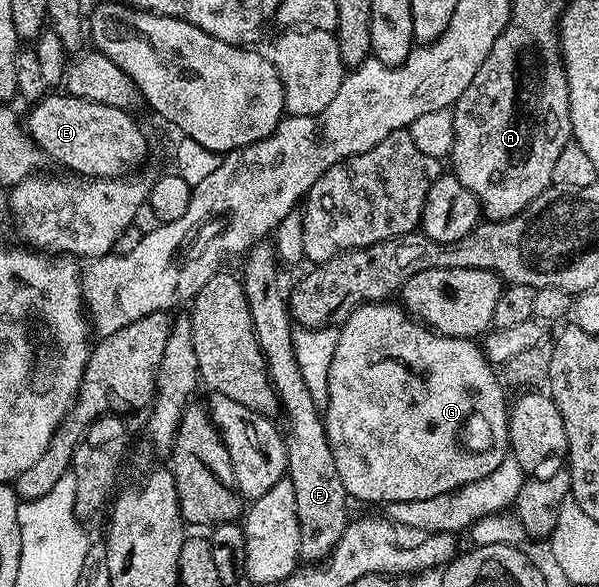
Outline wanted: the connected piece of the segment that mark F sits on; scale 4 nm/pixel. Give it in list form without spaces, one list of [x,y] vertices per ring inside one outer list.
[[[259,242],[253,244],[245,253],[246,265],[240,271],[240,279],[244,286],[244,294],[248,298],[248,310],[252,314],[252,326],[256,330],[256,338],[262,347],[266,359],[266,369],[270,375],[270,385],[278,395],[281,411],[286,411],[286,428],[284,424],[284,439],[286,441],[286,476],[292,482],[294,505],[296,506],[296,522],[300,526],[300,557],[306,562],[321,562],[329,556],[330,551],[340,542],[348,523],[346,503],[348,497],[344,490],[344,482],[340,482],[340,474],[336,471],[336,458],[332,458],[330,443],[326,437],[326,421],[323,413],[312,402],[308,388],[304,386],[302,371],[296,362],[294,353],[294,335],[292,333],[292,317],[288,309],[288,300],[282,296],[282,288],[278,285],[278,268],[280,261],[274,251],[273,243]]]

